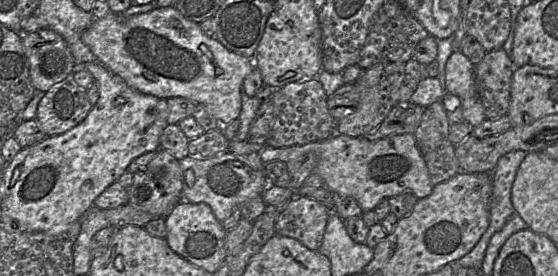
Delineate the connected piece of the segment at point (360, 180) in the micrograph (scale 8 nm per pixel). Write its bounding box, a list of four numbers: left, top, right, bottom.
[260,133,434,211]

